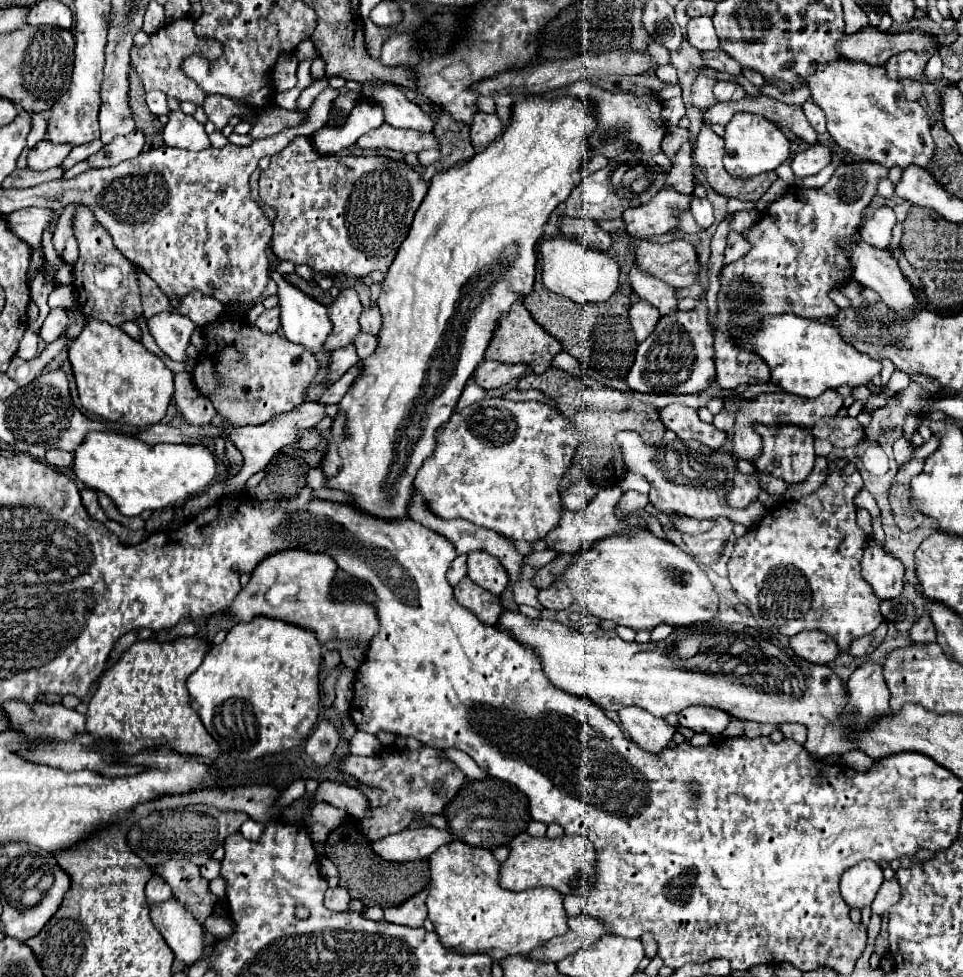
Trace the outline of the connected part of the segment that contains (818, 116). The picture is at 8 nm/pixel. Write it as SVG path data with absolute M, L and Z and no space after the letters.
M807 99L807 101L801 105L801 109L803 109L809 125L811 125L817 133L825 133L825 131L827 131L827 129L825 129L825 123L827 123L827 121L825 121L825 115L823 115L823 111L821 111L811 99Z

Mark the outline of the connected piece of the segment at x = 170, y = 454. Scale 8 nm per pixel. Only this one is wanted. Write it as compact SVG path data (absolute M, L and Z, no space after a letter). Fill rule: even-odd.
M89 433L85 437L85 443L81 443L73 451L71 469L85 487L105 493L125 517L135 517L141 515L143 511L157 511L177 501L189 499L195 493L205 491L215 477L217 463L215 463L215 455L203 445L169 445L169 443L147 445L137 437L127 437L119 433Z

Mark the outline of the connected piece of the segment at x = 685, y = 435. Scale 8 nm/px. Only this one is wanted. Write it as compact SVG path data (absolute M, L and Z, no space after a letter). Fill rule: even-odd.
M679 403L667 405L659 411L659 419L665 425L665 429L673 431L681 441L699 441L707 447L721 449L727 443L727 433L715 429L711 423L703 423L697 417L697 411Z

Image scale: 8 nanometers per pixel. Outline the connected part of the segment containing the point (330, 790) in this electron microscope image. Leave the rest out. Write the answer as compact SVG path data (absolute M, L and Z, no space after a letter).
M329 779L319 781L315 801L325 801L329 805L335 805L353 817L363 817L369 813L365 795L359 789L343 785L339 781L329 781Z

